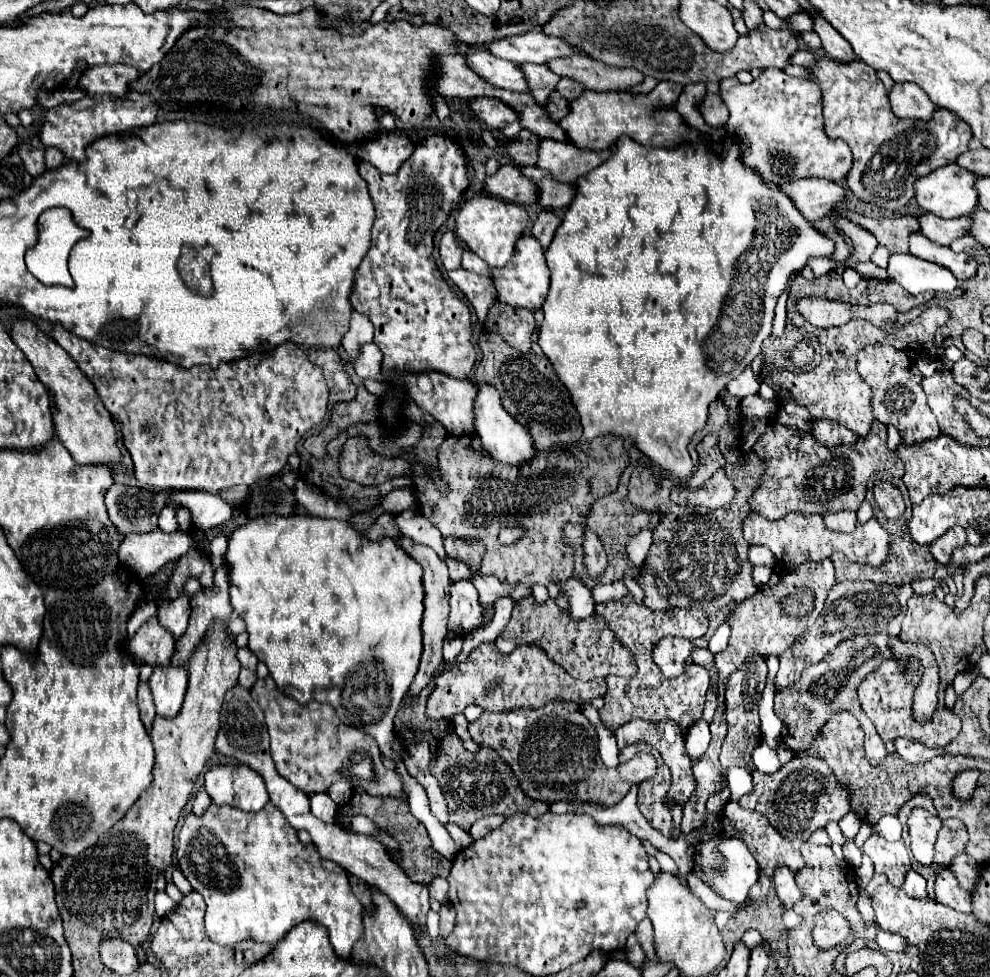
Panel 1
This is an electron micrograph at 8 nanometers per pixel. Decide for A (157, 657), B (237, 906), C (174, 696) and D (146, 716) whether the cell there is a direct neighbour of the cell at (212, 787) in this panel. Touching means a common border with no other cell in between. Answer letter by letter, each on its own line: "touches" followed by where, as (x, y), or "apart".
A: apart
B: touches (239, 808)
C: apart
D: apart

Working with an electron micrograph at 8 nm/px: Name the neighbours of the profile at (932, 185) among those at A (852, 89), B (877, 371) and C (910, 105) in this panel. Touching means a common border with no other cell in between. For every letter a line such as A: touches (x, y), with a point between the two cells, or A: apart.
A: touches (922, 177)
B: apart
C: apart

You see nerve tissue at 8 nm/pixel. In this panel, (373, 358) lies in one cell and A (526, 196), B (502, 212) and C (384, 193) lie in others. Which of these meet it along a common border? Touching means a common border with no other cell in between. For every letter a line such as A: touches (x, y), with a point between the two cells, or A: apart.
A: apart
B: apart
C: touches (382, 357)

